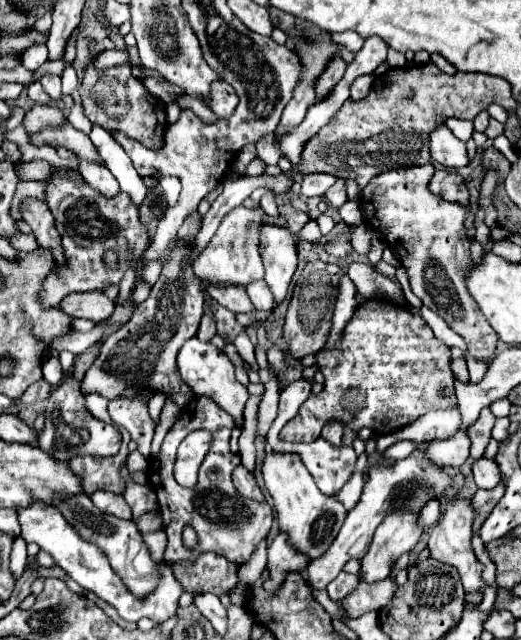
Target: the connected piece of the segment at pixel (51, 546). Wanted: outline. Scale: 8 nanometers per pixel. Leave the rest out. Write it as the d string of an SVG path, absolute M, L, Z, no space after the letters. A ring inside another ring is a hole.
M34 502L30 508L18 510L18 520L22 524L22 538L26 542L36 542L42 550L46 550L54 562L72 578L76 580L84 590L94 592L100 600L108 602L110 606L116 608L116 612L128 620L128 622L138 622L140 618L150 618L156 624L170 620L176 614L178 608L178 598L184 592L182 586L178 586L178 580L174 578L170 566L166 562L158 564L158 572L160 572L160 582L156 586L156 590L144 598L136 598L118 578L118 574L112 570L106 554L92 542L86 542L68 522L66 518L52 506L46 506L42 502Z

